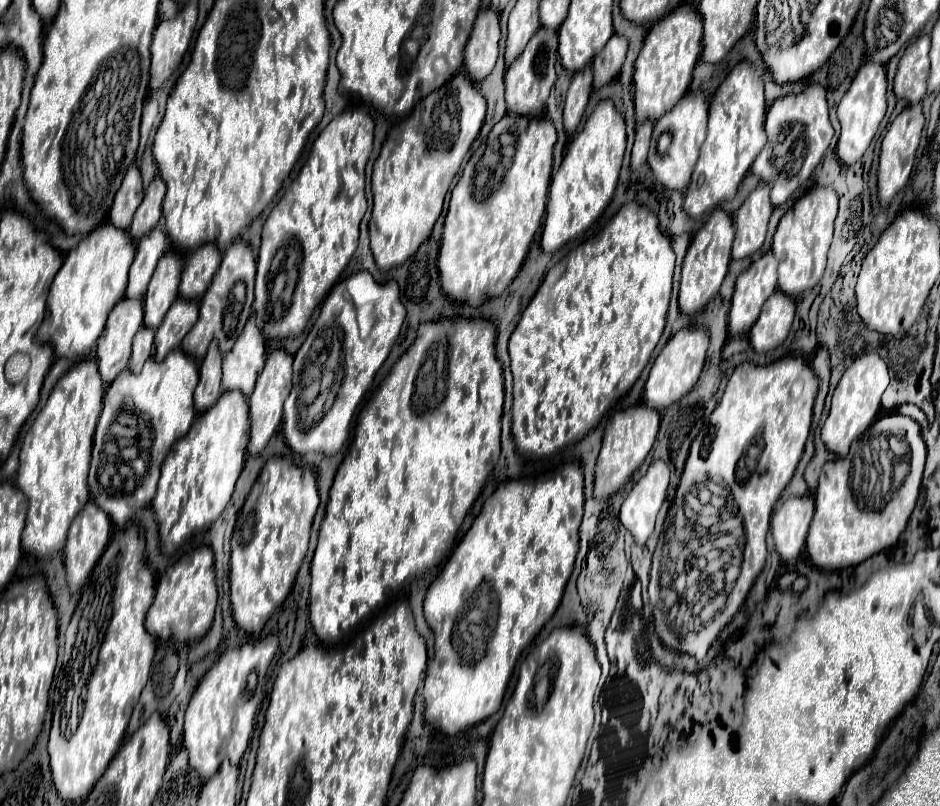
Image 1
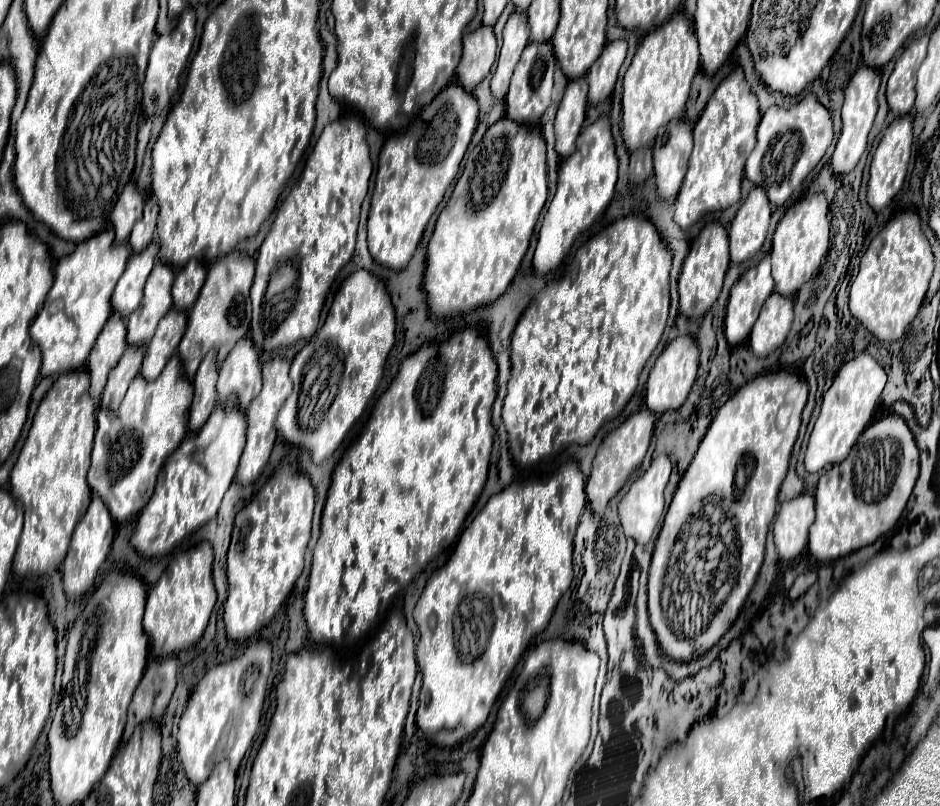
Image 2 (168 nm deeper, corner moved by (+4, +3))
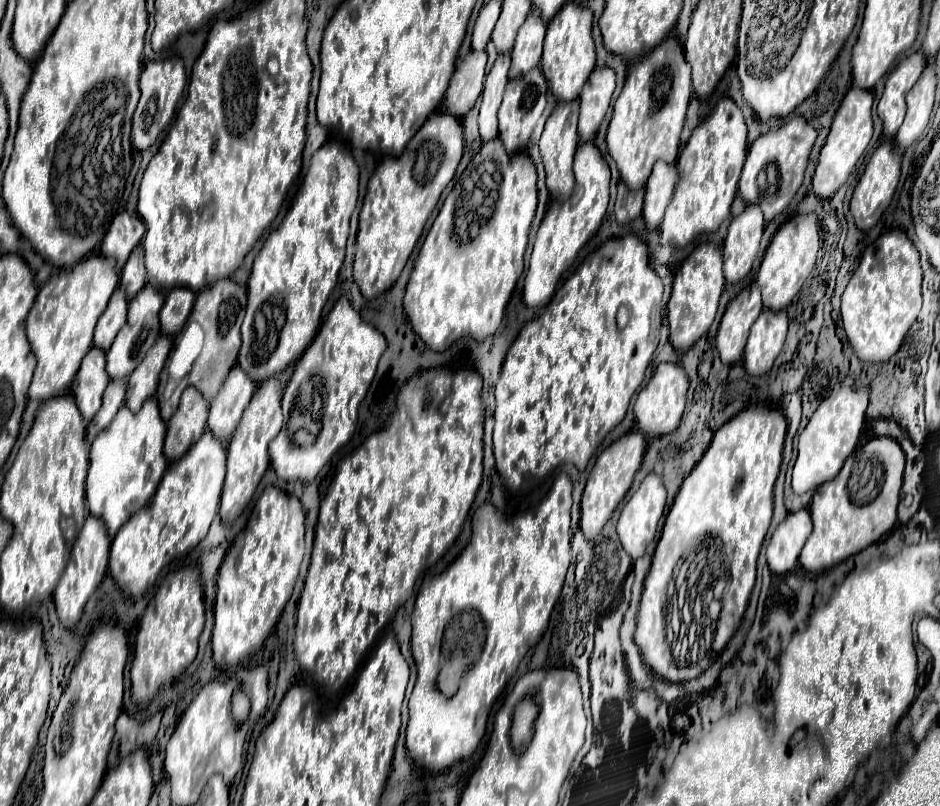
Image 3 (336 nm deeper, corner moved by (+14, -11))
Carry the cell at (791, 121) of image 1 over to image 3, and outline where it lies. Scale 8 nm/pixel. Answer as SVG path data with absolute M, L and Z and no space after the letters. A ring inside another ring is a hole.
M793 117L777 131L769 131L761 135L749 147L747 161L739 181L739 195L743 197L745 203L759 205L767 221L775 219L791 203L793 195L801 187L815 137L817 137L817 131L803 117Z

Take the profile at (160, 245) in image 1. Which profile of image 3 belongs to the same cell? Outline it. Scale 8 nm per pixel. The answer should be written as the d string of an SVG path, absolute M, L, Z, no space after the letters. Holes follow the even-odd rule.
M117 289L113 293L113 299L109 299L107 309L95 327L95 337L93 337L95 347L99 347L101 351L109 351L119 329L125 325L127 309L129 309L129 301L125 299L125 293L121 289Z

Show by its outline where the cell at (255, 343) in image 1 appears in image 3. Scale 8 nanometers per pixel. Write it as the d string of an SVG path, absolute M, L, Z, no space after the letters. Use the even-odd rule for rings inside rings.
M233 367L229 377L225 379L221 391L211 401L207 427L221 441L229 441L235 433L245 407L249 405L255 391L255 383L241 371L241 367Z

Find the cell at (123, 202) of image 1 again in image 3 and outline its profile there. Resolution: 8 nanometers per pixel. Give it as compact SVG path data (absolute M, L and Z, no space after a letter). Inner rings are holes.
M127 211L115 215L105 239L101 241L101 255L113 257L117 261L117 271L125 267L125 259L129 259L133 247L141 243L145 235L145 223L139 217L131 217Z

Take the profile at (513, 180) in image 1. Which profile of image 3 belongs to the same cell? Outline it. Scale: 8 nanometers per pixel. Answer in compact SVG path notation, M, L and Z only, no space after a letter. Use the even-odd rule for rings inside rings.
M499 139L485 143L481 151L473 155L459 183L455 183L453 191L443 201L407 283L405 315L413 331L427 343L429 349L445 351L457 339L471 337L475 341L483 341L497 333L505 315L505 305L525 267L525 251L535 207L537 173L529 155L507 155Z

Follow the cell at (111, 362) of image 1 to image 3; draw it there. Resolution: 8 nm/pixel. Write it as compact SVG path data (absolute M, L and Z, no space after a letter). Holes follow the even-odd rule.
M93 347L81 361L81 367L75 375L75 401L77 407L85 419L85 423L89 423L93 419L93 415L99 411L101 407L101 397L103 391L109 383L109 375L105 371L105 353L97 347Z

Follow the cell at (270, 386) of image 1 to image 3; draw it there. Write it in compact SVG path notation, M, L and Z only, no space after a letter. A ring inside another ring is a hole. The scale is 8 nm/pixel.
M267 379L265 383L259 385L255 391L249 407L245 409L245 415L233 433L233 439L227 449L227 475L223 483L223 495L221 495L221 509L219 515L223 523L233 523L243 509L249 505L253 499L253 493L265 475L269 467L269 455L267 455L267 443L277 435L277 431L283 425L283 413L281 413L281 395L283 389L279 387L277 379Z

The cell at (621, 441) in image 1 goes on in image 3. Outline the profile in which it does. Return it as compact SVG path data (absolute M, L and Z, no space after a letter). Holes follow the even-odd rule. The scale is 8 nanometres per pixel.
M631 431L627 435L623 435L621 439L617 439L615 443L611 443L595 461L585 491L583 491L583 501L581 501L581 531L587 539L595 539L601 529L605 527L605 523L613 517L617 505L621 503L621 499L625 497L625 493L629 491L633 477L641 465L645 453L645 437L639 431Z

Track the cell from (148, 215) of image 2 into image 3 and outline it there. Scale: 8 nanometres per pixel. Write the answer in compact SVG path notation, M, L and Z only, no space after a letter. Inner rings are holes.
M139 245L131 253L131 257L123 269L123 275L121 275L119 287L125 291L127 299L133 299L141 291L141 287L145 285L145 275L147 275L147 271L145 271L145 261L143 261L143 247Z

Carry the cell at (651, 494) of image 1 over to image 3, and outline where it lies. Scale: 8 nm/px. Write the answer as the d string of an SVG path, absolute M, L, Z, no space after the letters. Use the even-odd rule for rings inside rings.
M649 473L621 511L617 533L623 549L639 559L655 539L659 519L665 507L665 487L657 473Z

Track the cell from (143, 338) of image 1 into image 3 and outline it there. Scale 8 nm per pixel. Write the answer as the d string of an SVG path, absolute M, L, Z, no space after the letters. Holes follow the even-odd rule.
M115 379L107 385L105 395L103 395L103 405L97 411L97 415L93 417L93 421L89 423L89 429L87 429L87 441L89 443L95 439L97 433L101 433L105 427L109 427L109 423L115 419L117 411L121 409L123 401L125 401L125 381Z

